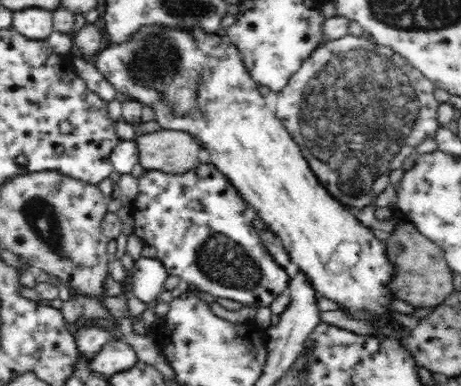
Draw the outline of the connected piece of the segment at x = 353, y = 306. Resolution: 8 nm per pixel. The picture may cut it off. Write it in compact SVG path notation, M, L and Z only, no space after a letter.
M142 26L141 30L138 30L137 34L134 34L134 38L132 38L130 42L126 42L125 44L108 43L96 54L94 63L104 77L116 87L118 94L123 94L125 99L131 98L131 100L140 101L142 104L149 105L154 110L155 119L162 129L184 131L202 142L202 147L204 147L209 154L209 162L216 165L218 170L225 174L230 180L230 183L238 190L240 196L242 196L242 198L254 208L256 214L262 218L265 228L277 236L280 240L280 244L282 244L282 247L284 247L284 250L286 250L286 253L290 256L291 262L297 267L297 270L305 276L307 282L309 282L309 285L318 297L336 302L336 304L342 308L342 312L345 312L349 318L353 318L353 320L357 320L357 322L365 322L367 326L371 326L371 328L373 328L373 335L371 338L379 338L379 340L397 340L401 346L405 347L404 340L410 336L410 328L406 328L402 322L396 320L397 310L392 307L392 302L396 302L398 299L394 296L394 289L392 289L391 286L392 280L394 280L394 274L398 272L398 265L390 260L384 235L380 234L372 227L364 225L364 223L358 219L358 212L360 212L358 207L348 207L344 201L338 200L338 197L334 197L334 195L321 184L321 181L314 175L305 156L302 155L298 144L290 137L289 132L286 131L282 122L277 119L276 113L272 112L264 103L264 96L258 91L259 84L249 75L239 50L230 42L228 36L214 34L204 36L205 31L198 32L198 30L196 30L196 32L186 32L186 34L192 34L194 38L196 38L196 34L202 34L202 36L198 36L198 40L190 40L190 36L182 36L182 32L166 30L166 28L160 28L160 26L154 26L154 28L152 28L152 26Z

